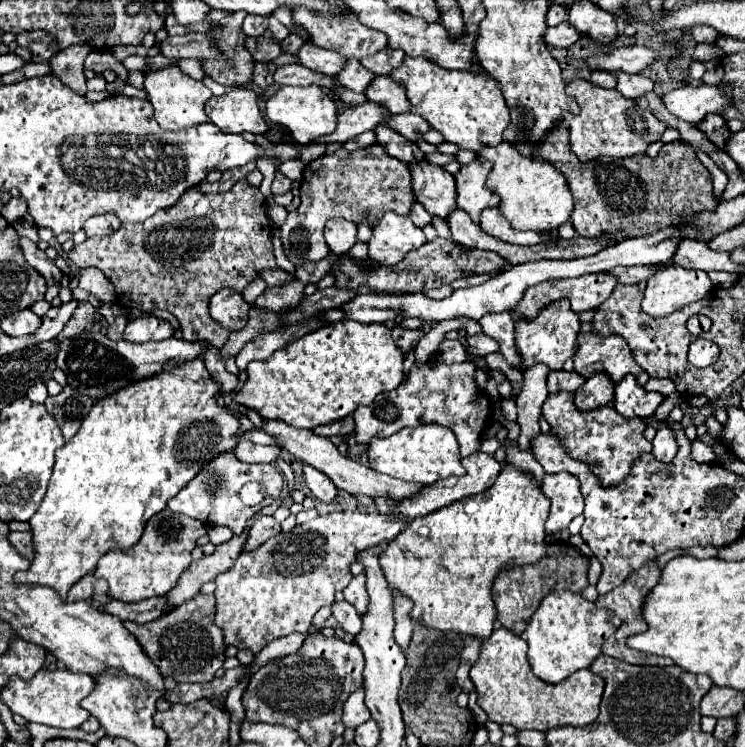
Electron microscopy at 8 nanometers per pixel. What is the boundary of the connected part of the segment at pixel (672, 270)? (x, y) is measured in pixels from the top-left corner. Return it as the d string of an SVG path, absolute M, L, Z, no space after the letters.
M671 264L657 270L645 288L643 312L649 316L667 316L693 304L713 288L711 278L703 270L687 270Z

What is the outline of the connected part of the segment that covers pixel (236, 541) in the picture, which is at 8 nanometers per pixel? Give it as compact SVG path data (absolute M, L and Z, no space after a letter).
M245 534L233 536L229 542L219 544L211 556L203 556L201 560L193 562L181 574L181 580L179 580L181 584L177 582L177 586L171 592L167 592L167 596L165 596L167 608L173 610L173 608L181 606L185 600L191 600L195 594L199 594L199 590L205 582L211 582L219 574L227 572L233 566L233 562L239 558L239 554L243 552L245 540L247 540Z

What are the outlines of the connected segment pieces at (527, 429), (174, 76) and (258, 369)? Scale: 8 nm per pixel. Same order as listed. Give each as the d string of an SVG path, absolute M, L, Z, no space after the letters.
M539 364L533 366L531 370L525 370L523 376L523 390L519 398L515 400L517 404L517 424L521 426L521 436L517 440L521 450L529 450L527 440L531 440L535 434L541 432L539 428L539 416L541 416L541 404L549 396L547 392L547 366Z
M177 66L147 72L145 90L147 90L149 102L155 108L155 120L165 130L183 130L183 128L191 128L209 120L205 114L205 102L213 96L211 90L203 82L193 80L191 76L183 74Z
M341 320L331 326L323 326L319 332L305 334L291 342L287 348L275 352L269 360L251 362L247 366L247 382L235 394L235 402L261 414L261 418L281 420L295 428L315 428L321 424L343 420L353 414L359 404L371 404L377 394L395 390L403 374L403 354L395 350L391 330L385 324L359 324L355 320Z

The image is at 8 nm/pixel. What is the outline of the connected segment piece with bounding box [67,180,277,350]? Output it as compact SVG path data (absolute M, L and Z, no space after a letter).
M239 180L231 190L219 194L203 194L197 188L187 190L171 210L159 210L145 222L125 222L111 236L91 236L83 244L75 244L67 254L75 268L99 268L115 286L117 300L131 300L131 310L167 310L177 316L183 338L187 342L205 340L221 350L231 334L209 314L209 300L221 288L243 290L259 276L259 270L275 268L275 254L271 244L271 222L265 214L265 196L259 188Z

